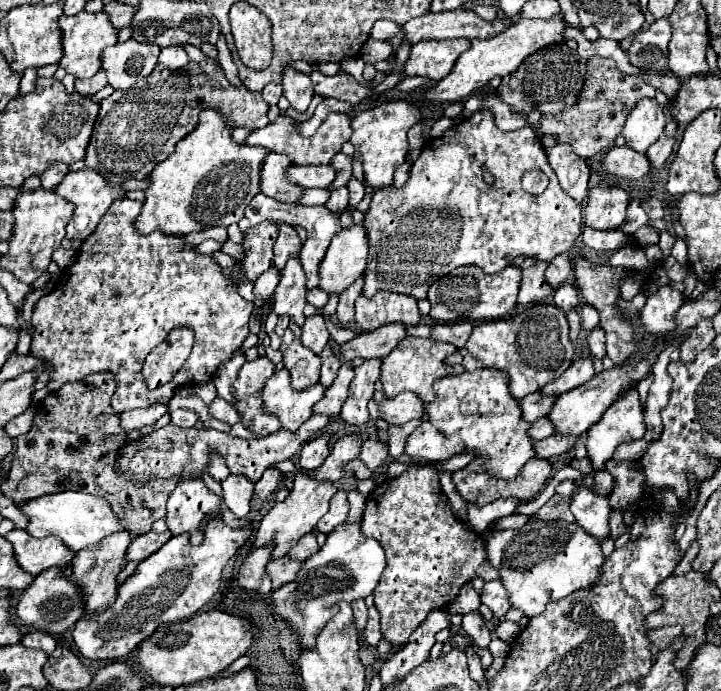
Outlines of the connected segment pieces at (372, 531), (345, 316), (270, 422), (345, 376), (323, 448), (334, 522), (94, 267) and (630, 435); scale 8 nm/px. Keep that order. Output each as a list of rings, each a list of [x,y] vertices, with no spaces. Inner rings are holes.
[[[410,466],[398,478],[378,484],[368,494],[362,532],[376,538],[386,550],[388,568],[374,590],[374,606],[382,616],[382,634],[392,646],[408,644],[410,634],[426,620],[428,612],[452,604],[466,582],[476,576],[484,582],[500,580],[486,558],[484,536],[452,512],[432,466]]]
[[[360,276],[354,284],[350,284],[342,294],[340,294],[340,304],[338,304],[338,320],[340,324],[354,324],[354,300],[360,296],[364,286],[364,278]]]
[[[260,356],[244,364],[232,386],[234,408],[240,414],[240,422],[258,436],[270,436],[280,430],[280,420],[266,412],[262,404],[262,388],[274,370],[276,366],[266,356]]]
[[[342,364],[336,380],[326,390],[324,398],[318,404],[314,404],[314,412],[326,414],[326,416],[338,416],[340,408],[348,396],[348,384],[352,382],[352,378],[354,378],[354,368],[350,364]]]
[[[324,434],[324,436],[320,436],[320,438],[310,440],[306,446],[302,446],[300,458],[298,458],[298,466],[300,466],[304,472],[312,472],[312,470],[316,470],[318,466],[322,466],[322,462],[326,460],[328,454],[330,454],[330,450],[328,450],[326,434]]]
[[[336,492],[330,500],[330,510],[322,516],[322,520],[318,522],[318,532],[322,534],[330,534],[338,524],[344,524],[348,518],[348,500],[346,500],[346,492]]]
[[[124,198],[116,200],[106,210],[106,216],[102,216],[102,220],[98,222],[96,232],[82,242],[74,264],[62,274],[62,278],[66,280],[54,292],[42,296],[32,314],[32,354],[48,360],[54,366],[54,374],[48,382],[48,388],[54,392],[62,384],[82,380],[82,376],[88,376],[92,372],[114,372],[118,388],[112,406],[116,408],[116,412],[148,408],[152,404],[168,404],[176,388],[208,382],[218,370],[218,366],[230,360],[234,350],[240,348],[246,336],[250,334],[248,318],[254,308],[252,302],[244,300],[236,292],[236,286],[230,282],[230,276],[224,274],[220,264],[212,256],[198,254],[194,250],[194,244],[188,244],[182,238],[164,232],[148,236],[140,234],[134,226],[140,208],[142,202]],[[182,326],[194,330],[192,352],[184,366],[178,370],[178,374],[170,380],[170,384],[150,390],[142,378],[144,358],[154,346],[164,342],[174,328]]]
[[[632,388],[628,394],[624,394],[620,400],[616,400],[600,418],[600,422],[596,422],[590,430],[588,430],[588,438],[586,438],[586,450],[588,450],[588,458],[592,462],[594,470],[604,470],[606,462],[612,460],[616,448],[624,442],[632,442],[632,440],[640,440],[646,432],[644,426],[644,414],[640,408],[640,400],[638,400],[638,392]]]

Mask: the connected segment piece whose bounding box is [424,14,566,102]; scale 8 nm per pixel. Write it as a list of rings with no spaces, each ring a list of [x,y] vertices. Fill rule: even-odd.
[[[564,14],[554,16],[550,20],[528,20],[522,18],[518,24],[510,26],[506,32],[494,36],[494,38],[486,38],[486,40],[472,40],[470,48],[466,52],[460,54],[460,58],[456,60],[452,72],[440,80],[436,84],[436,88],[426,90],[426,98],[434,100],[434,102],[458,102],[466,96],[476,94],[480,88],[484,88],[494,76],[508,76],[512,72],[518,70],[518,66],[524,62],[526,56],[546,48],[546,46],[554,46],[554,44],[564,44],[566,36],[566,20]]]

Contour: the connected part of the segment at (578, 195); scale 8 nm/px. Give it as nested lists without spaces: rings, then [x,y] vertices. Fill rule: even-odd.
[[[556,144],[554,148],[546,149],[546,154],[566,194],[582,202],[586,198],[586,188],[590,180],[590,168],[586,160],[580,158],[570,144]]]

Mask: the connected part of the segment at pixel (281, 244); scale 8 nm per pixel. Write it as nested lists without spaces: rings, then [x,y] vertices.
[[[278,224],[278,238],[274,244],[274,266],[278,270],[284,268],[290,254],[298,254],[302,248],[302,240],[298,238],[294,226]]]

